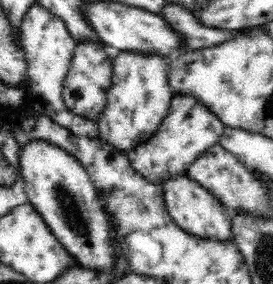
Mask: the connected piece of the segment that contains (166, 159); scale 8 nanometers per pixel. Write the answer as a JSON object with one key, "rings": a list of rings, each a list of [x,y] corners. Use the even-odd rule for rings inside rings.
{"rings":[[[176,95],[171,100],[166,118],[149,141],[128,152],[132,168],[152,185],[163,184],[176,175],[187,175],[189,166],[219,142],[224,125],[210,109],[188,95]]]}

